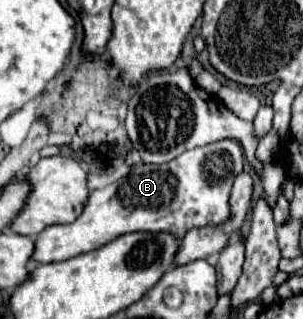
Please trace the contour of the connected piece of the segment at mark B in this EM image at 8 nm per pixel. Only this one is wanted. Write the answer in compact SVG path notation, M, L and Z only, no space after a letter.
M220 140L188 150L166 164L134 166L126 178L90 192L82 214L72 224L52 224L38 232L32 260L40 264L62 262L128 232L168 232L180 240L192 228L222 226L232 216L230 192L242 166L244 154L236 140Z

